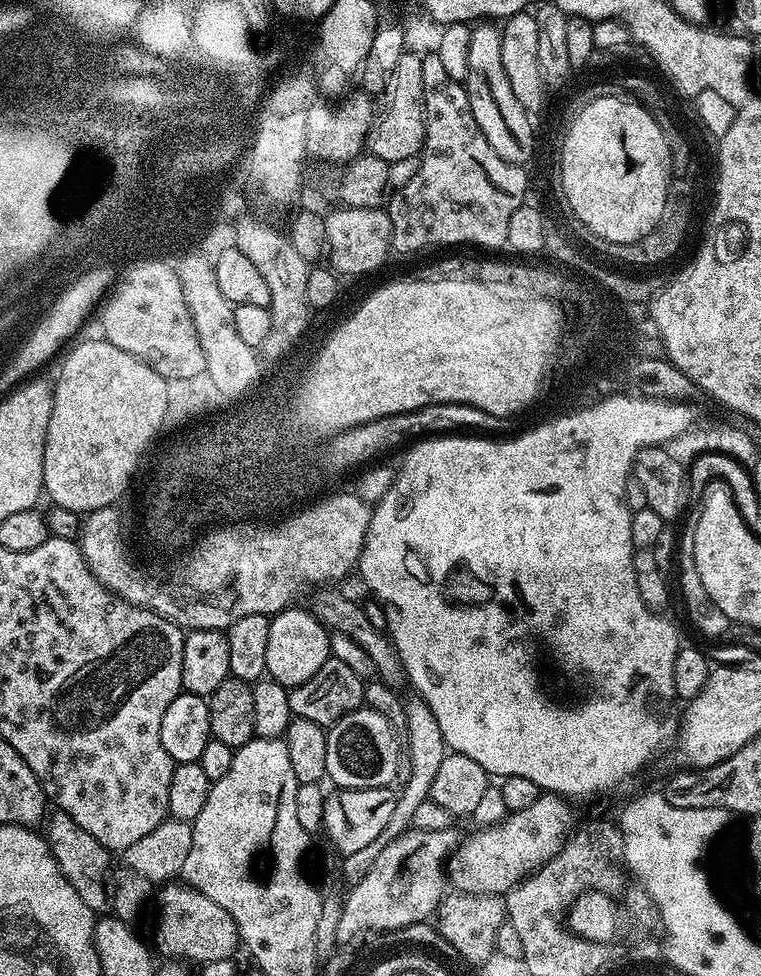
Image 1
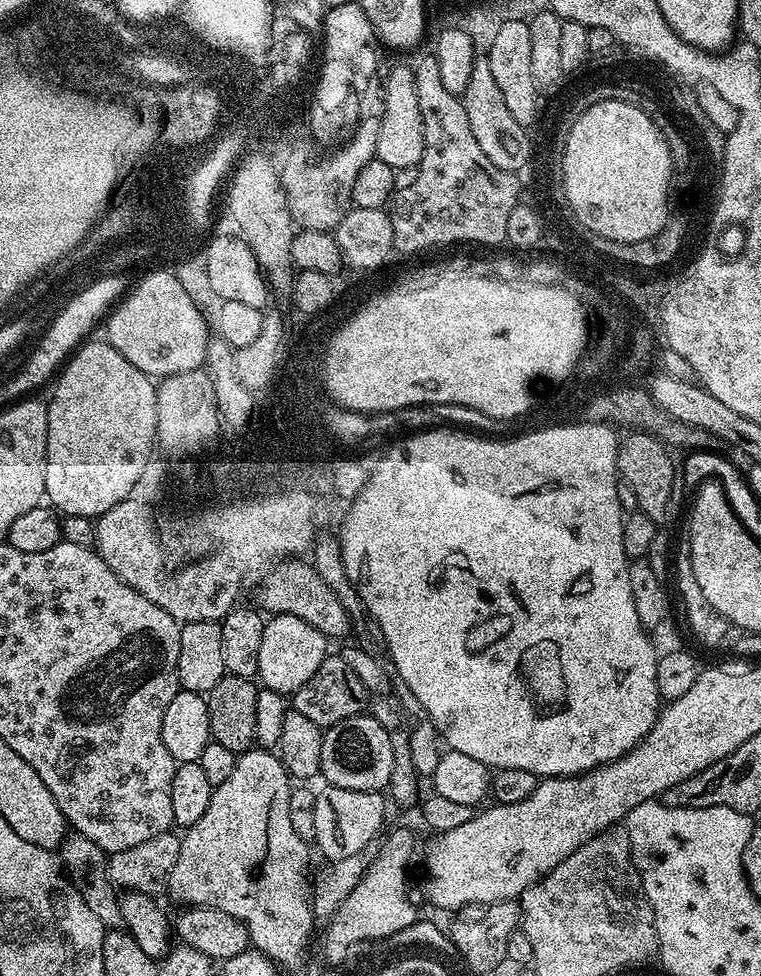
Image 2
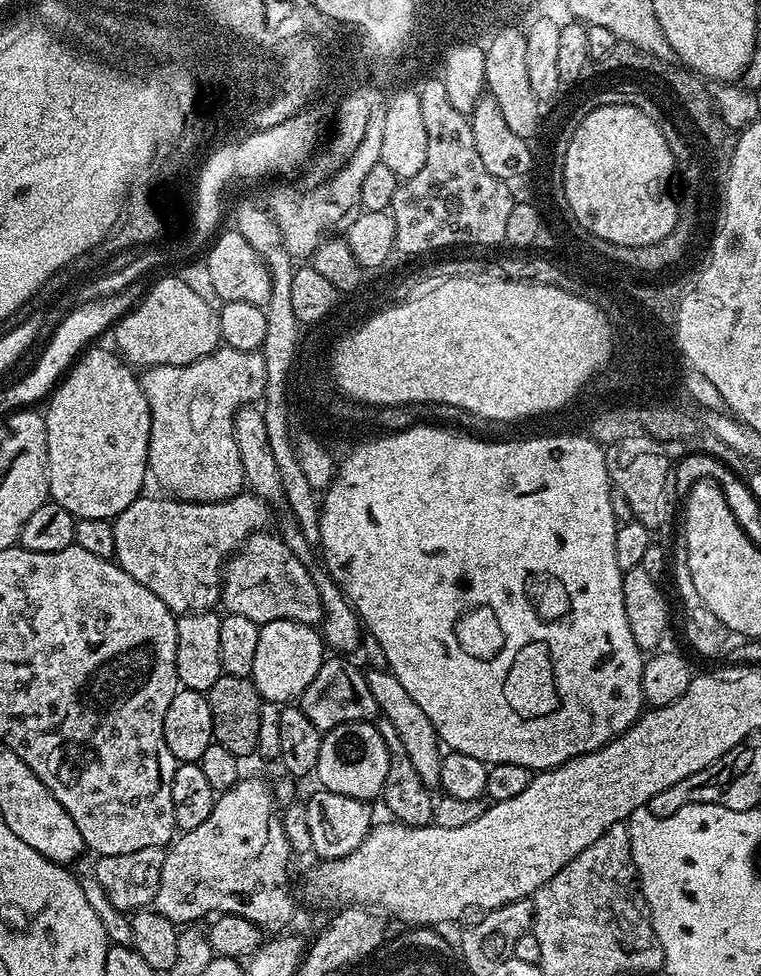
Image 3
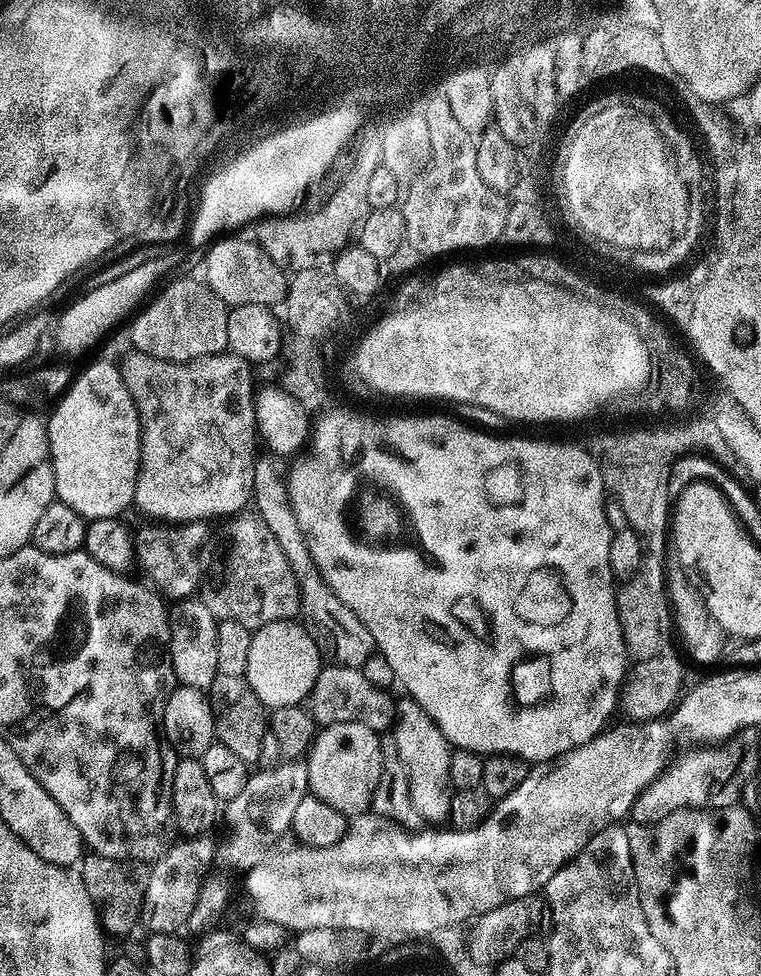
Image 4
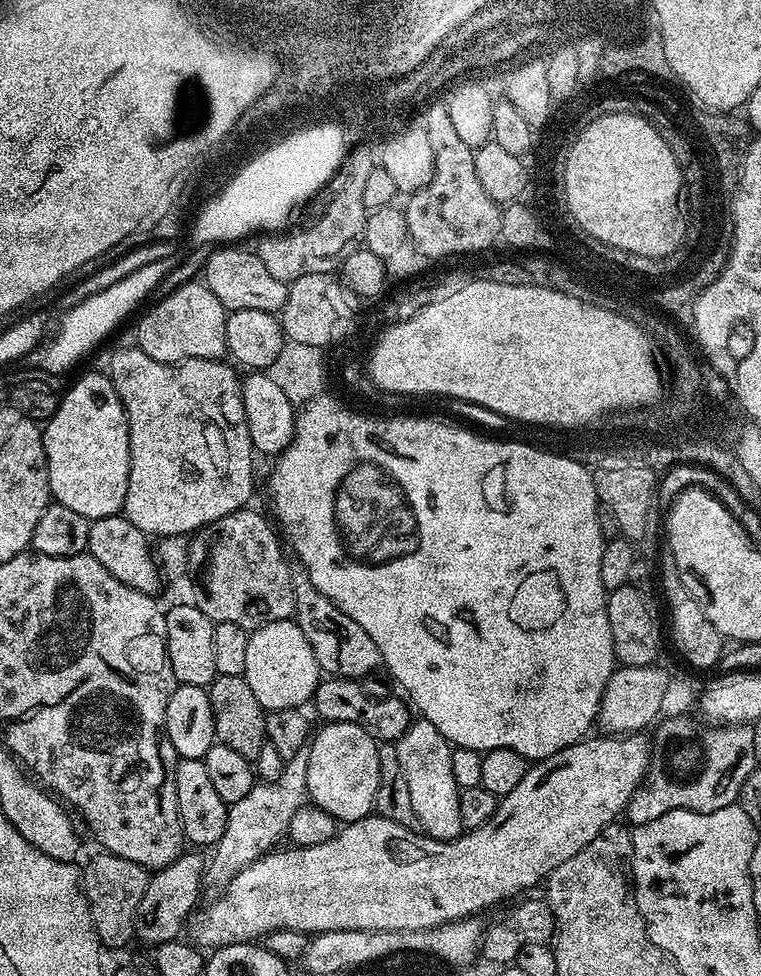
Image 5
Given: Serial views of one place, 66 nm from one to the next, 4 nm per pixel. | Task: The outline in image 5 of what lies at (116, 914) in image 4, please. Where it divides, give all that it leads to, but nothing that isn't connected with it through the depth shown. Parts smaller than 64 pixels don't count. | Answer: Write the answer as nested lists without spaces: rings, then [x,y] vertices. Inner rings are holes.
[[[103,850],[97,851],[97,856],[88,860],[88,865],[82,868],[82,887],[84,897],[88,899],[88,909],[92,915],[92,925],[96,928],[96,937],[105,949],[120,948],[123,944],[133,943],[136,934],[136,915],[138,906],[142,902],[142,894],[146,894],[149,869],[142,867],[138,862],[130,862],[126,858],[118,858],[114,854]]]

